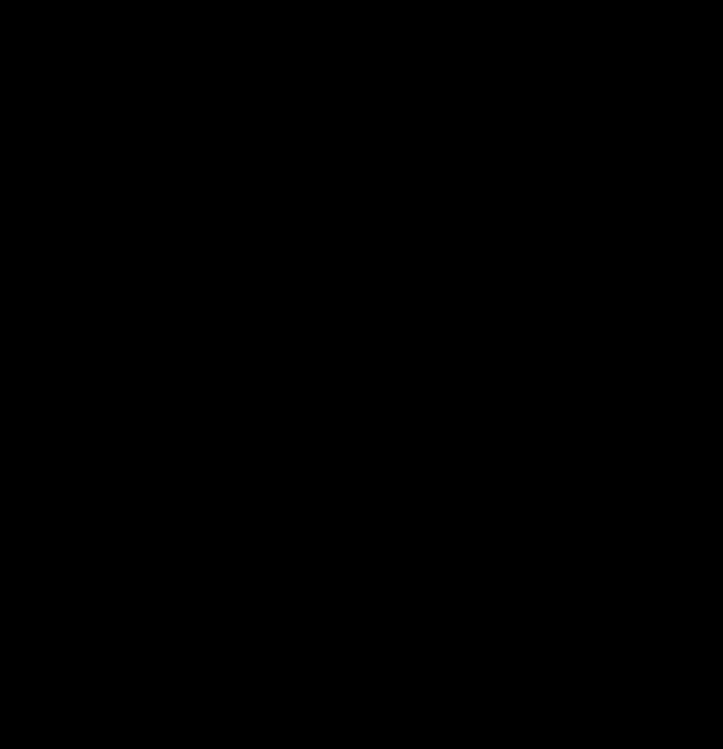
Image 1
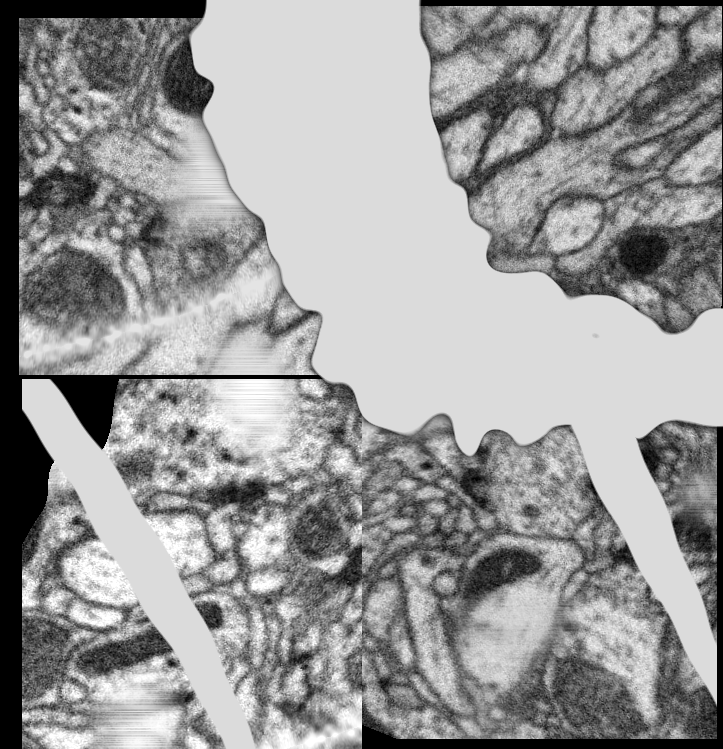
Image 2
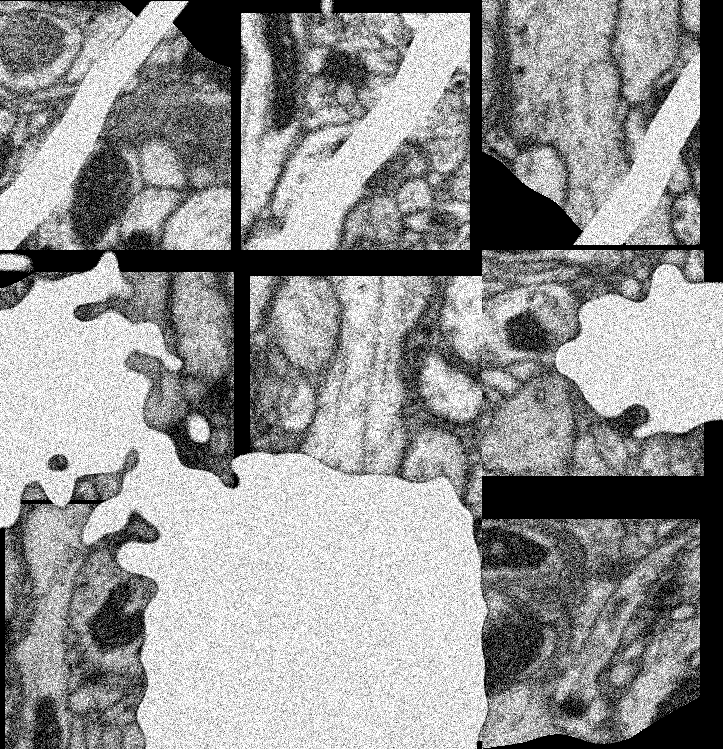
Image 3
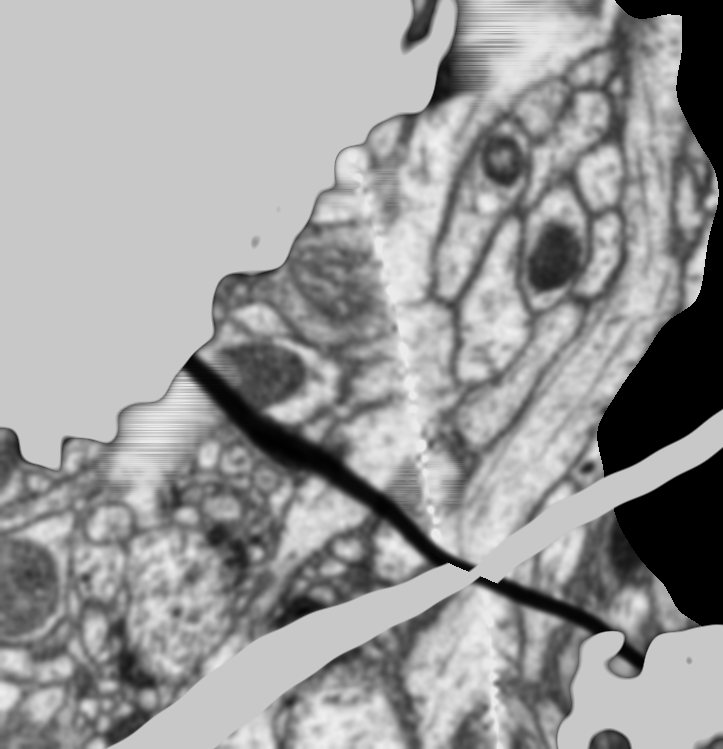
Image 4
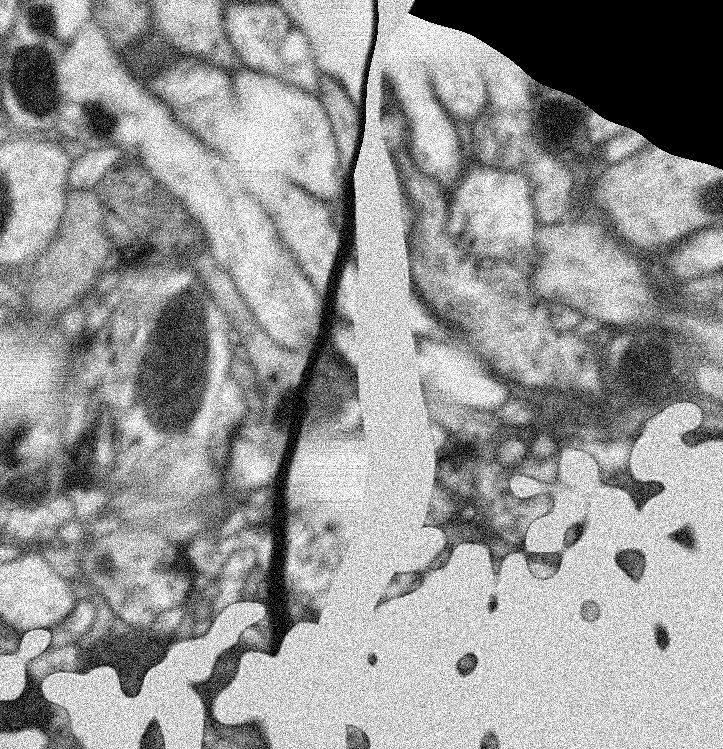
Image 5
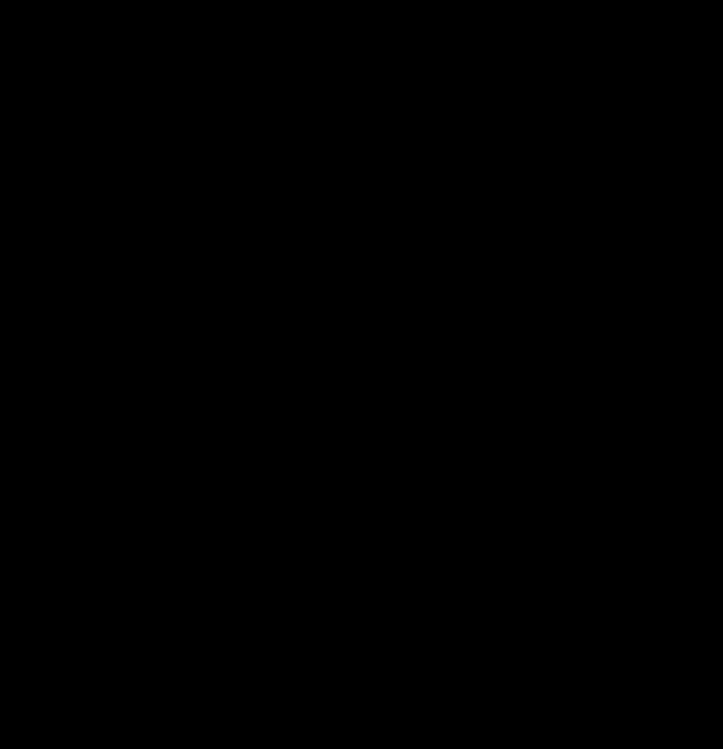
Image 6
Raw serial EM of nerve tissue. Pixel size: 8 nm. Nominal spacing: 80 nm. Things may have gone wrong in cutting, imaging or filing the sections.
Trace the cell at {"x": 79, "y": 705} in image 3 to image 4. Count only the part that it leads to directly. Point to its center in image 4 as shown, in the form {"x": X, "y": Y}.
{"x": 225, "y": 508}

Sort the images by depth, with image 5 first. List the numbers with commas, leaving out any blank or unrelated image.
5, 2, 4, 3

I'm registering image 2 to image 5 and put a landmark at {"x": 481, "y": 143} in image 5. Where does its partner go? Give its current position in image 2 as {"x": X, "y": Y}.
{"x": 631, "y": 197}

